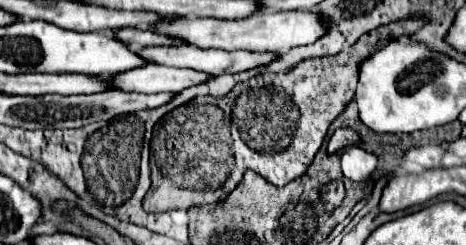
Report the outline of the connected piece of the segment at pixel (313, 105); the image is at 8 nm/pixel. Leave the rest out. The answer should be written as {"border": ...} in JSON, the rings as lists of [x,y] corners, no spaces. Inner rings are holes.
{"border":[[[413,16],[405,18],[401,22],[391,22],[389,26],[379,26],[377,30],[371,30],[369,34],[363,34],[349,50],[341,50],[341,54],[325,56],[325,58],[307,58],[307,62],[297,64],[285,74],[257,74],[245,82],[239,82],[231,92],[227,92],[223,98],[193,98],[191,102],[171,110],[165,114],[153,128],[151,138],[151,188],[147,196],[143,198],[143,208],[147,212],[165,212],[173,208],[191,208],[191,206],[203,206],[203,204],[217,204],[229,194],[241,180],[245,170],[255,170],[263,178],[267,178],[275,186],[285,186],[287,182],[295,180],[297,176],[305,174],[309,168],[309,162],[321,148],[321,142],[327,134],[329,124],[333,118],[337,118],[345,104],[353,100],[355,86],[359,80],[359,64],[369,58],[377,48],[381,48],[391,38],[401,38],[415,34],[427,18]],[[283,94],[287,100],[291,100],[297,110],[291,110],[291,104],[283,104]]]}

